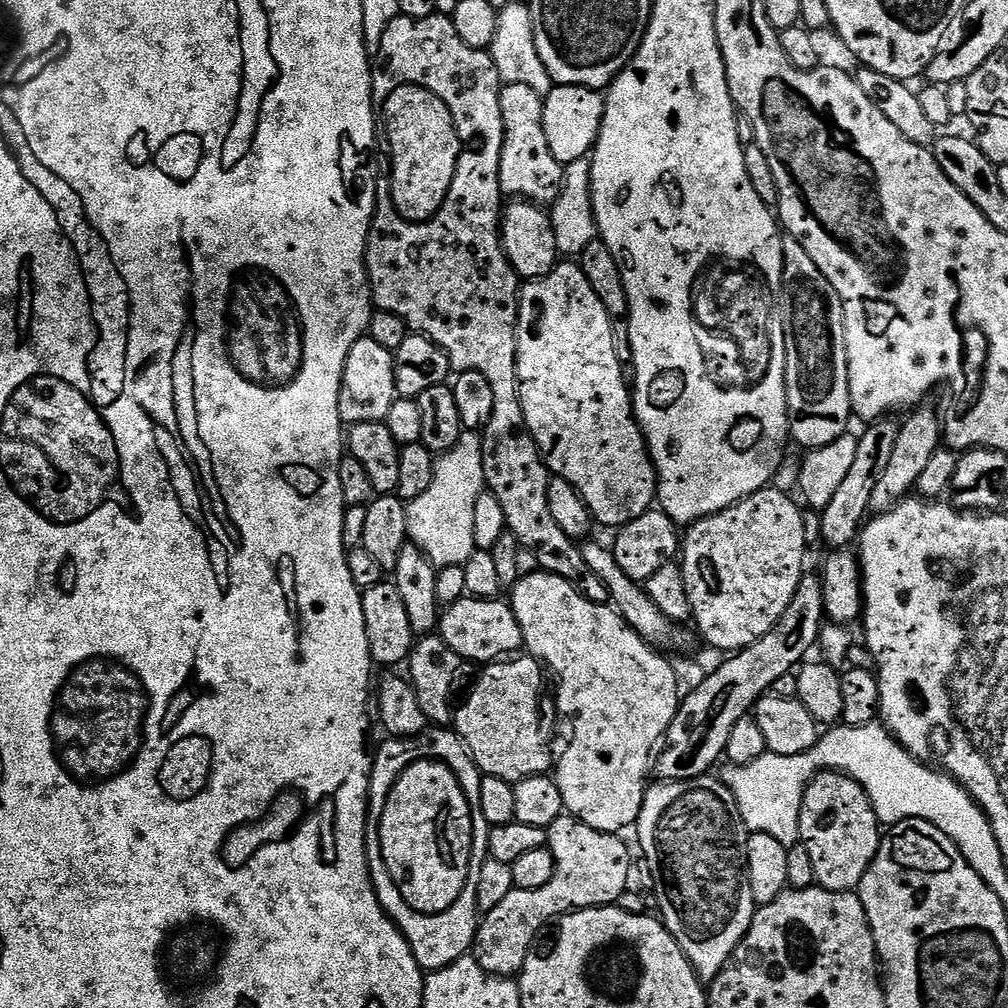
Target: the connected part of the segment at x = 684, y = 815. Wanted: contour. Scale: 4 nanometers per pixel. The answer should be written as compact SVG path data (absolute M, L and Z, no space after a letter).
M709 774L693 780L653 783L653 788L651 785L644 793L644 805L634 828L640 835L640 848L652 871L659 919L678 942L701 982L711 982L724 968L724 963L750 930L758 907L746 883L749 833L740 821L734 794L723 779L714 777Z

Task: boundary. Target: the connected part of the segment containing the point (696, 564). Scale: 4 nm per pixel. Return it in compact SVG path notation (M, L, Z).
M769 486L726 510L695 520L683 533L678 563L686 582L686 594L690 594L691 623L699 639L701 636L710 647L723 654L735 654L765 636L778 618L786 614L798 590L798 582L806 575L804 551L808 548L808 528L792 499L789 493Z

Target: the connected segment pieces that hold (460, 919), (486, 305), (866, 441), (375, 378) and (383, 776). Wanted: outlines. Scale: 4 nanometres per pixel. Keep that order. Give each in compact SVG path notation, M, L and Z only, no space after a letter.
M376 834L368 837L368 869L382 910L400 928L400 933L406 938L414 958L420 963L425 973L437 972L439 968L445 968L473 951L478 927L476 906L478 882L476 879L468 879L454 906L450 906L439 916L427 916L410 908L400 891L394 886L394 878L390 878L390 870L386 870L386 862L382 858L382 842Z
M433 14L426 18L410 18L398 15L382 34L382 42L371 61L372 98L383 102L400 84L413 84L432 91L449 107L462 150L454 170L453 184L437 213L428 221L412 224L399 216L391 198L392 187L388 182L376 185L376 212L372 215L372 228L368 232L368 253L364 262L368 266L368 284L372 287L372 303L379 311L398 314L406 322L409 333L430 338L448 356L453 373L477 372L490 382L494 389L494 414L482 429L482 470L487 491L498 498L506 514L508 531L514 534L521 548L534 554L539 567L545 572L560 576L578 594L595 604L608 604L608 591L602 586L602 578L586 566L581 545L571 540L554 522L548 501L550 473L540 456L538 446L526 426L526 418L520 401L520 383L516 365L516 323L520 317L521 277L508 261L504 244L500 241L502 219L502 193L500 191L500 163L504 123L500 89L502 81L498 66L494 66L491 51L466 46L454 30L451 16Z
M885 418L867 425L864 433L858 436L858 451L846 479L842 481L840 489L830 498L830 506L826 506L819 513L820 536L829 544L829 549L844 550L848 543L857 539L862 525L870 512L870 498L874 498L874 486L878 486L886 466L890 463L890 454L894 450L894 442L898 442L900 424L895 419Z
M367 334L350 350L342 374L342 386L338 394L338 414L341 425L351 426L362 422L384 422L390 414L390 406L398 399L394 386L394 354L386 346L378 346Z
M429 730L420 736L402 736L399 738L385 739L385 744L380 749L375 749L374 759L372 761L372 788L378 790L387 790L392 788L392 780L396 780L396 772L408 764L408 760L418 762L419 760L441 760L452 764L456 768L456 776L464 780L462 785L462 794L466 794L466 802L472 808L473 821L483 821L482 814L482 773L472 761L472 755L468 753L468 747L464 741L452 730Z

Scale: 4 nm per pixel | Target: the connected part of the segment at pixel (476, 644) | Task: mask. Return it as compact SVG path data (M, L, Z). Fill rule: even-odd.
M465 595L464 599L443 609L438 635L444 639L446 646L450 646L450 650L460 655L461 661L477 660L480 666L487 666L524 648L522 630L518 626L518 618L512 613L512 605L502 601L500 598L477 600L475 596Z

